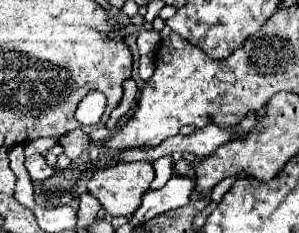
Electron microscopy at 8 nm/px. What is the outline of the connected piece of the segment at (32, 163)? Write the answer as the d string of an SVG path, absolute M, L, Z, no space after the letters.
M31 155L25 159L25 167L31 175L31 181L33 183L43 183L45 179L49 179L55 171L45 163L45 157L43 155Z

